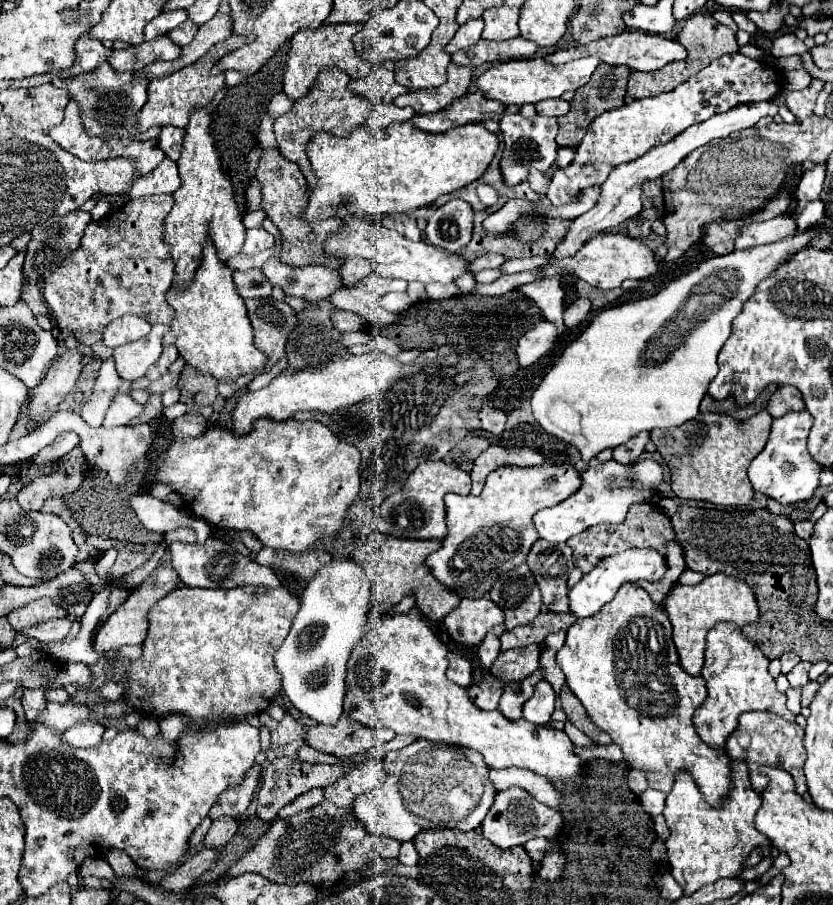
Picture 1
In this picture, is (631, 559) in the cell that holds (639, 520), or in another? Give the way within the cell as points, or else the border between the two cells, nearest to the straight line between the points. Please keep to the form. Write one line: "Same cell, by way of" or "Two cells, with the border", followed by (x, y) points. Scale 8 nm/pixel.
Two cells, with the border (583, 573), (593, 570), (598, 565), (598, 562), (604, 558), (634, 548), (651, 548), (659, 552), (659, 555), (665, 557)

